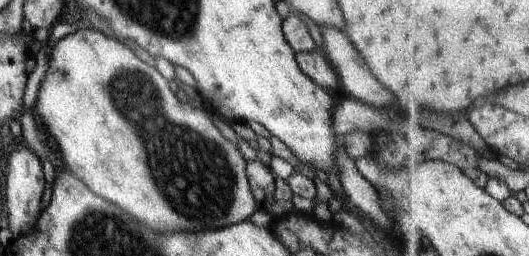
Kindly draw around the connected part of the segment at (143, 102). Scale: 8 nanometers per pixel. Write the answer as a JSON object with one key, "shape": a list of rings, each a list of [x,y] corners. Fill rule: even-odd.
{"shape":[[[74,29],[65,38],[61,38],[55,46],[48,51],[49,66],[41,82],[33,112],[41,128],[45,128],[55,138],[63,156],[65,168],[71,171],[83,184],[101,198],[111,202],[123,212],[127,212],[133,220],[147,226],[151,232],[197,232],[203,230],[217,230],[225,228],[245,220],[249,221],[251,214],[259,210],[257,202],[253,198],[250,184],[246,175],[247,161],[243,158],[239,149],[225,138],[219,129],[213,124],[210,113],[203,108],[199,109],[189,102],[181,102],[170,87],[170,81],[159,74],[154,67],[146,64],[129,47],[115,37],[108,37],[96,29]]]}

